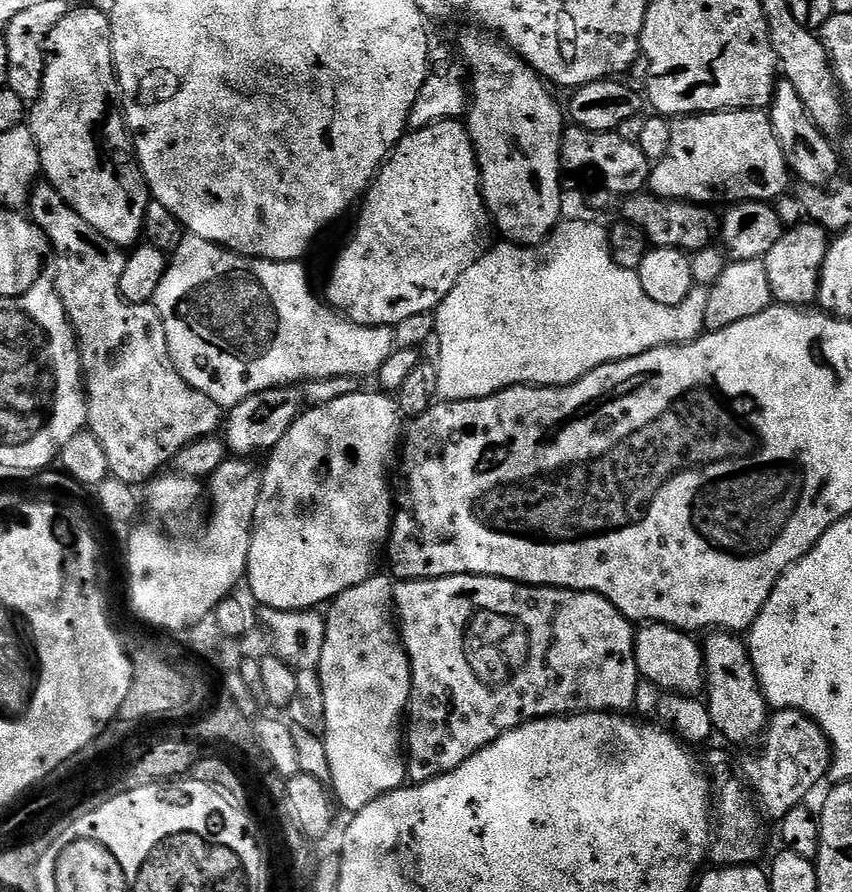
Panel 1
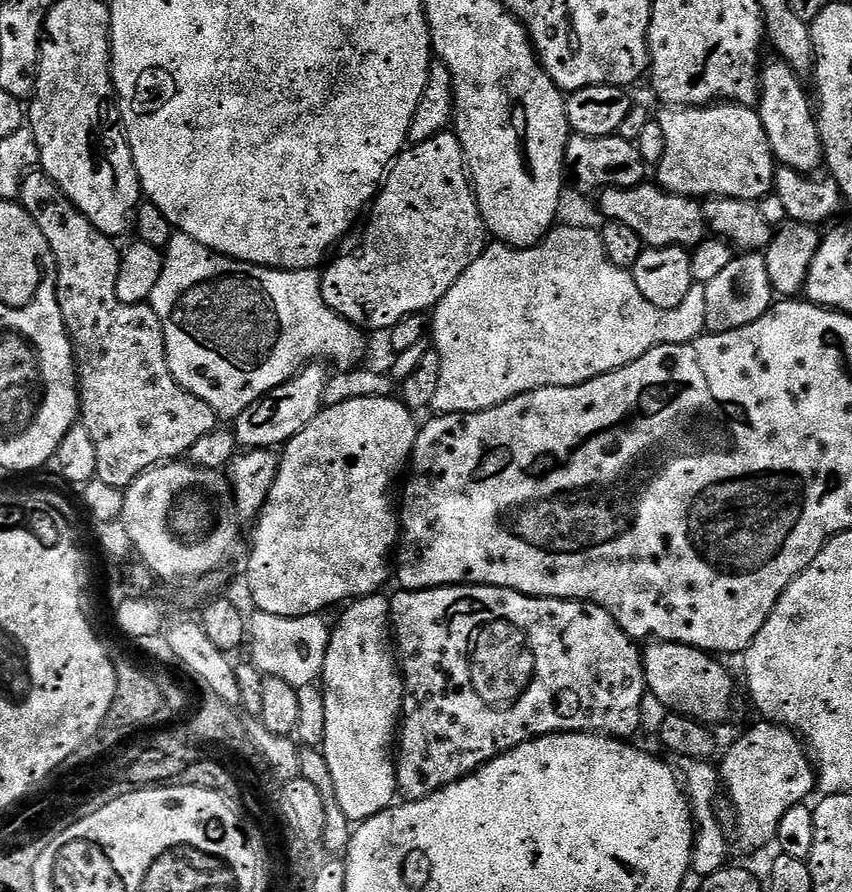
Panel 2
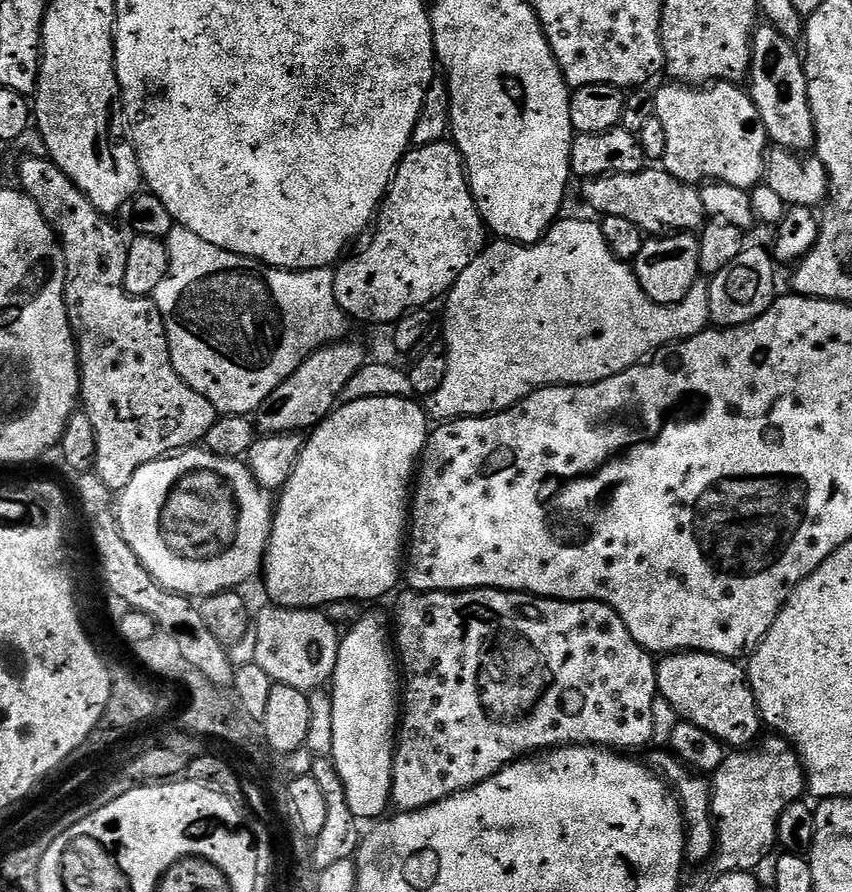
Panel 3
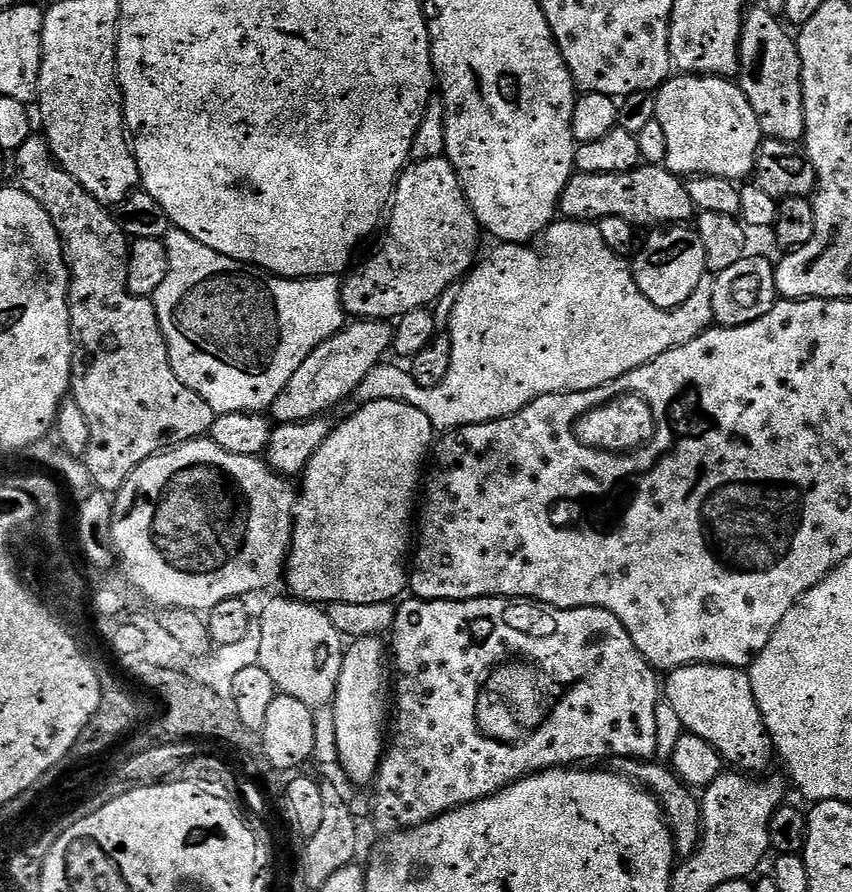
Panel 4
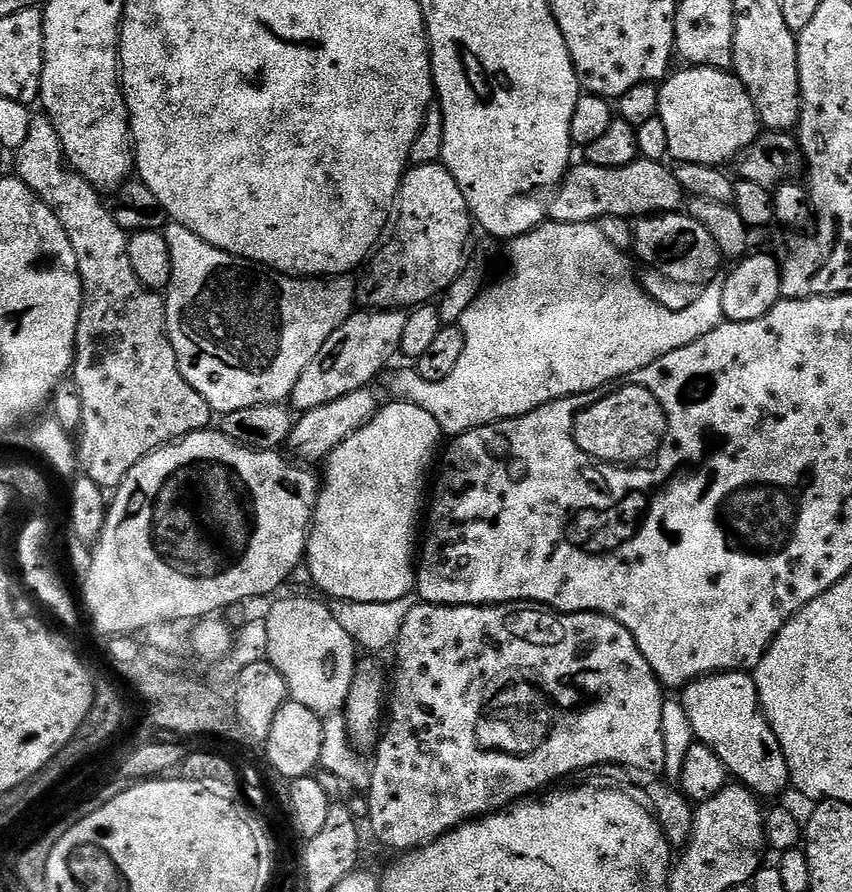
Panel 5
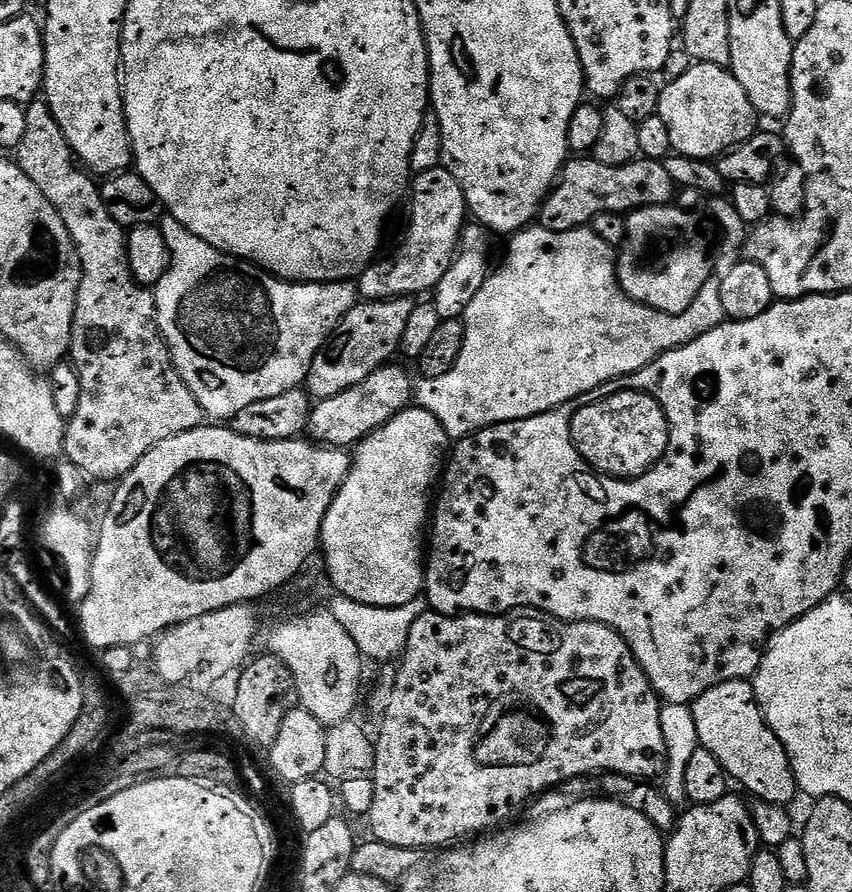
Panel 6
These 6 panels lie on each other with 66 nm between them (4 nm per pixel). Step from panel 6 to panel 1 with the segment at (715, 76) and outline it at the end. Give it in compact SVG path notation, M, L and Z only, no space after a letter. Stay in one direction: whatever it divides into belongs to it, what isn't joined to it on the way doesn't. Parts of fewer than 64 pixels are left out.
M729 110L727 112L706 112L698 116L683 117L673 127L672 137L670 138L670 150L666 150L666 154L662 159L655 161L654 167L651 169L648 177L647 187L650 189L651 195L664 202L669 200L683 200L690 204L709 206L708 204L718 203L721 196L722 199L728 200L724 202L733 205L749 202L775 202L789 191L788 180L790 181L788 163L782 154L782 146L778 146L778 138L772 129L772 121L769 113L764 110Z

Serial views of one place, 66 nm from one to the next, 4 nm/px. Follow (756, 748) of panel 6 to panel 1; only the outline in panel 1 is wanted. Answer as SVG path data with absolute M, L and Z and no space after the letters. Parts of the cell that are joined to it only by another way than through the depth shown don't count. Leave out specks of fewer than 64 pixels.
M668 624L643 625L644 629L636 632L634 658L641 677L652 684L657 684L664 692L680 692L683 696L696 696L706 688L704 678L704 654L699 643L691 635L671 628Z

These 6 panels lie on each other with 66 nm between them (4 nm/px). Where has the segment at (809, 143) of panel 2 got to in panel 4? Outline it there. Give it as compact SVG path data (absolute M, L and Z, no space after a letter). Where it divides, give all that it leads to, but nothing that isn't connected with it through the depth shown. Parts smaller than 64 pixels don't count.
M763 6L749 7L743 17L741 26L740 66L738 83L746 94L750 106L754 106L754 114L758 114L760 129L769 140L785 140L791 144L803 141L804 138L804 95L802 94L802 62L800 52L796 48L796 40L787 32L789 29L782 23L777 13L769 12Z

